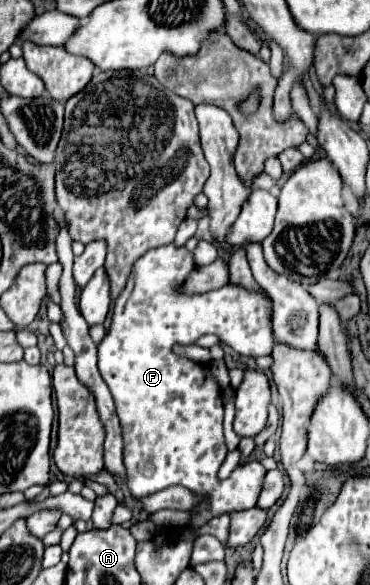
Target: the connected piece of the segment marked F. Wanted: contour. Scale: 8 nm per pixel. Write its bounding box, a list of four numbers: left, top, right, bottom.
[98,243,272,527]

